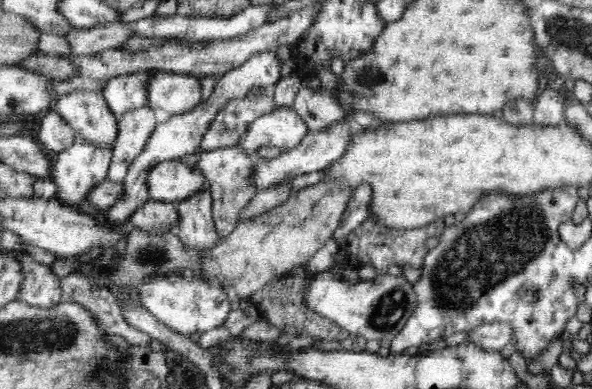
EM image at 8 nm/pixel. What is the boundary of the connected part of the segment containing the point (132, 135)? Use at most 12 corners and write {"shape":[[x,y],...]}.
{"shape":[[148,104],[123,113],[107,174],[123,182],[156,125]]}

